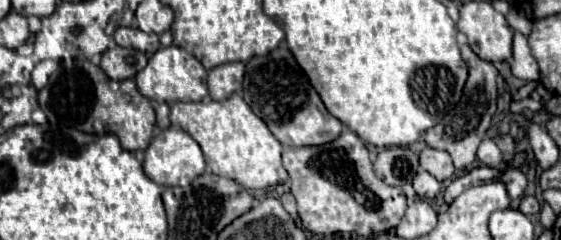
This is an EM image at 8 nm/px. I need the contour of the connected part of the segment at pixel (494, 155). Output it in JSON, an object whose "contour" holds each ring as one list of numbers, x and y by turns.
{"contour":[[485,138,477,150,477,158,481,160,481,164,491,166,491,168,503,168,503,158,501,152,497,148,497,144,489,138]]}

